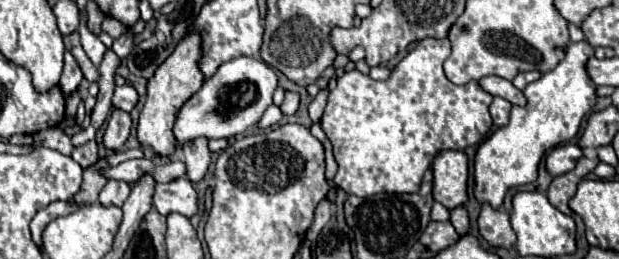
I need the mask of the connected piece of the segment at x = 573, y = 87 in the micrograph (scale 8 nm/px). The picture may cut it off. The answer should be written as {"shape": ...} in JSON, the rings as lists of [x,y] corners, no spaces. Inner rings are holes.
{"shape":[[[587,41],[569,43],[565,59],[539,81],[525,87],[523,93],[527,97],[527,105],[513,107],[509,123],[483,139],[473,163],[473,195],[479,203],[489,203],[493,209],[499,209],[509,187],[533,183],[537,179],[539,161],[547,149],[563,145],[565,141],[569,143],[577,135],[581,119],[593,109],[597,99],[595,87],[585,71],[587,45]]]}

